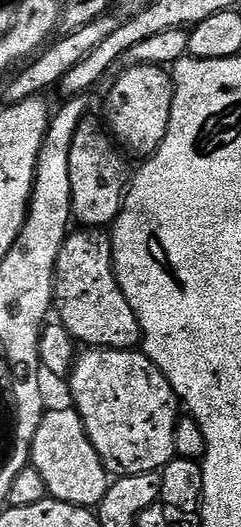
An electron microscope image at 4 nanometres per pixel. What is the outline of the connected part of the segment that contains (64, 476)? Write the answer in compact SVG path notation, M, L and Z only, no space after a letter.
M74 409L49 410L34 435L31 466L42 473L49 496L75 507L99 508L110 482L109 468L94 449L84 428L82 417Z

